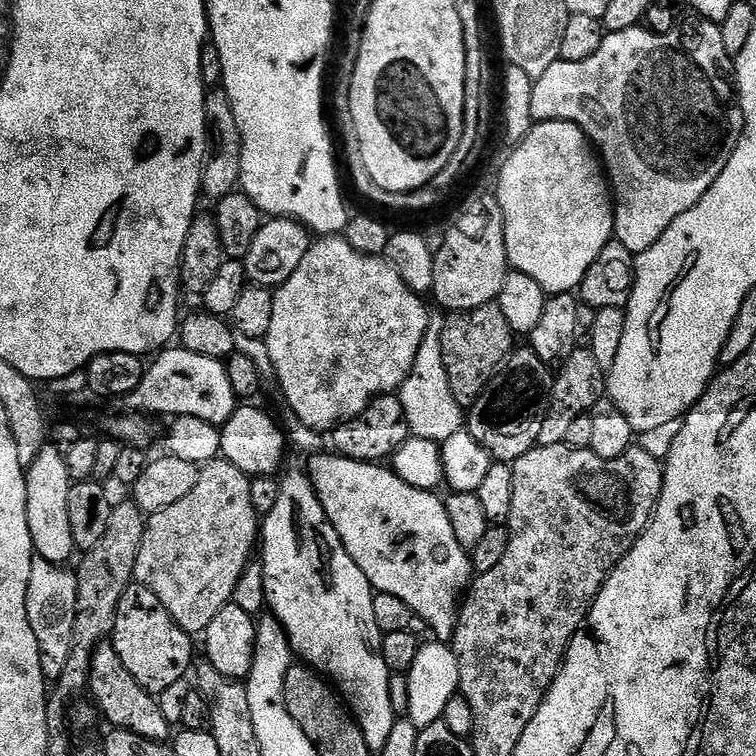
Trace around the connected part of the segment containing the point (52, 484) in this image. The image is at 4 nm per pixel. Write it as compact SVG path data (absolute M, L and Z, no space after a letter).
M51 446L44 448L26 470L26 522L30 526L32 551L51 564L67 565L67 560L77 555L74 533L70 531L70 514L66 514L73 483L70 470L66 470L66 458Z

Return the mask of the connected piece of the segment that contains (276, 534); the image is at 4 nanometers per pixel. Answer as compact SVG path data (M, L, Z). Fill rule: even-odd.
M303 471L288 472L284 477L279 477L278 483L280 485L278 502L274 502L274 510L270 510L270 514L263 517L262 520L262 552L264 548L262 563L264 566L264 581L266 582L267 611L275 616L280 627L283 628L285 636L288 637L288 645L292 648L293 653L309 668L316 669L321 676L331 681L337 693L342 697L348 711L352 713L357 726L362 730L362 734L366 738L366 746L374 754L378 754L386 746L386 742L390 742L390 734L394 730L398 718L394 714L394 706L390 706L390 673L386 666L386 658L382 658L384 633L381 632L378 622L374 618L373 586L366 578L366 574L362 574L362 570L358 570L358 562L354 562L354 558L350 558L342 538L338 538L338 530L334 530L334 526L330 522L330 518L326 518L326 510L322 510L322 502L318 502L318 494L314 490L312 480Z

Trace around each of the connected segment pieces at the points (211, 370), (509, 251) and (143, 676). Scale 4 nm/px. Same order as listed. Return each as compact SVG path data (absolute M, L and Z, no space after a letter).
M179 346L165 347L156 358L153 364L145 367L142 382L134 386L130 395L123 397L122 404L128 407L125 409L129 413L167 418L189 416L202 418L202 422L217 426L227 424L237 415L238 401L234 390L230 390L230 378L226 378L224 361L202 358L202 354L194 354Z
M546 120L537 123L519 144L511 149L508 161L500 168L500 181L494 195L502 206L506 254L515 271L530 274L538 286L549 294L579 289L582 278L594 258L614 239L616 214L603 163L594 151L588 135L576 124L565 120Z
M133 582L122 594L110 642L142 690L159 698L168 687L174 686L174 682L185 679L194 664L192 640L193 637L176 625L166 606L162 606L146 586Z

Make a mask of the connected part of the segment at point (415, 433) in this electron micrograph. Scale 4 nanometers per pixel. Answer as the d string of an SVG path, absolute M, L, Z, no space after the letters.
M429 323L428 332L422 338L422 346L418 346L418 358L414 358L414 366L402 382L398 393L402 402L402 410L406 414L409 433L418 440L433 440L443 444L446 438L462 431L466 424L466 412L450 391L450 378L446 378L446 362L442 362L441 325Z

